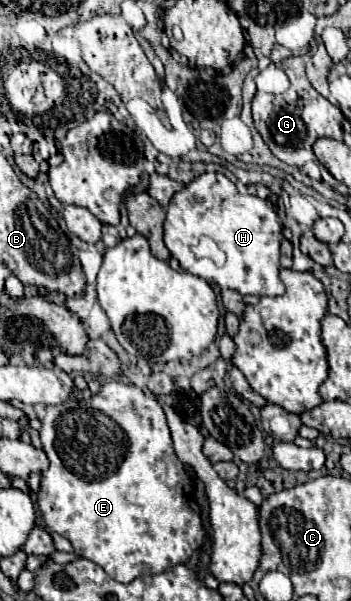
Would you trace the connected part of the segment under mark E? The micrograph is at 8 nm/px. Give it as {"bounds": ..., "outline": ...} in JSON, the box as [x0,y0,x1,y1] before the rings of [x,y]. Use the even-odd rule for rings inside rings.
{"bounds":[38,381,204,583],"outline":[[[108,381],[108,383],[102,385],[98,395],[92,395],[90,401],[76,401],[74,397],[70,397],[68,401],[64,401],[60,405],[46,407],[46,415],[42,419],[42,429],[40,429],[40,439],[42,439],[44,451],[46,451],[48,459],[50,459],[50,467],[46,469],[46,473],[42,473],[42,485],[40,485],[40,491],[38,491],[38,507],[42,511],[42,519],[44,519],[46,527],[50,531],[66,537],[74,545],[74,553],[78,557],[86,557],[86,559],[98,563],[112,579],[122,581],[122,583],[130,583],[140,575],[162,573],[168,567],[174,567],[178,563],[186,563],[186,559],[196,549],[202,547],[202,543],[204,543],[204,527],[202,527],[198,505],[194,501],[192,479],[186,475],[184,465],[178,461],[178,457],[174,453],[170,429],[166,425],[166,415],[164,415],[160,403],[152,395],[146,397],[144,391],[138,389],[132,383]]]}

